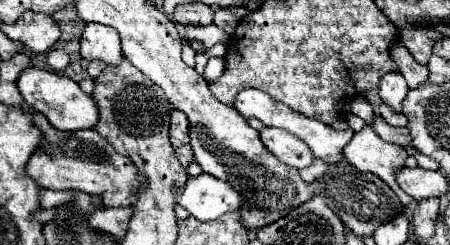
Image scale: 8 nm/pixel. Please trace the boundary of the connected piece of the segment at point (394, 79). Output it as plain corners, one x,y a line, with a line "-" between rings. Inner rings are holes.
387,73
383,79
381,79
381,87
379,87
379,95
383,99
385,105
389,105
393,111
401,113
403,111
403,101
407,97
407,83
403,79
403,75
399,73

